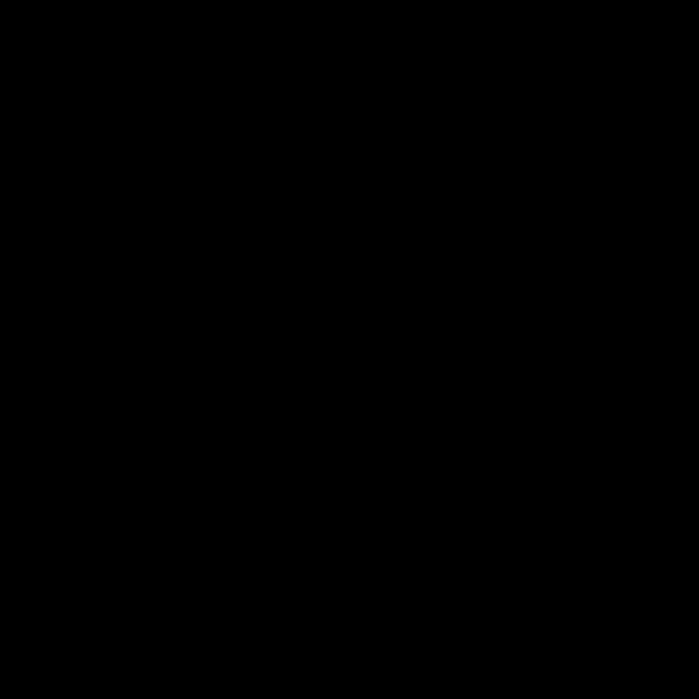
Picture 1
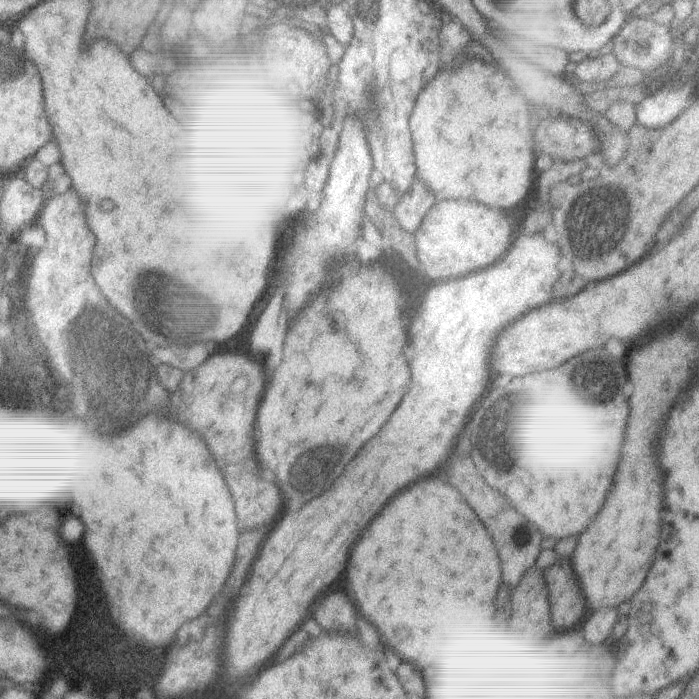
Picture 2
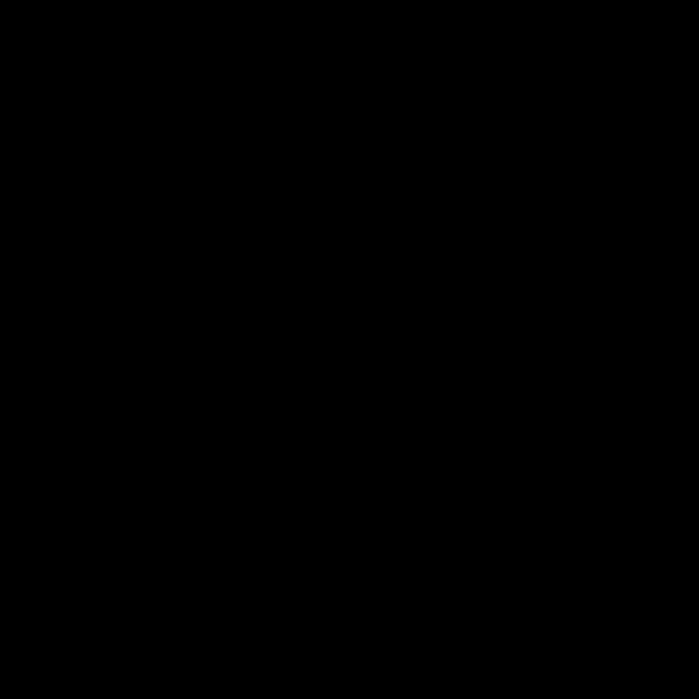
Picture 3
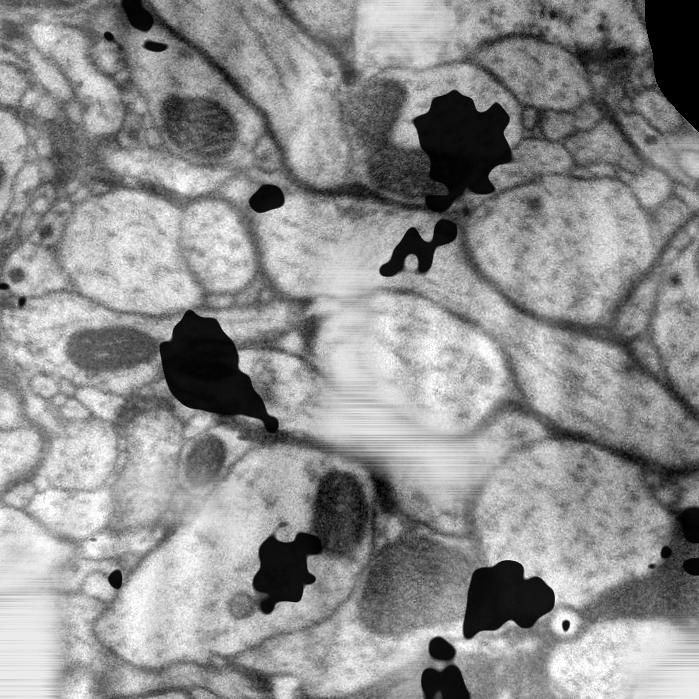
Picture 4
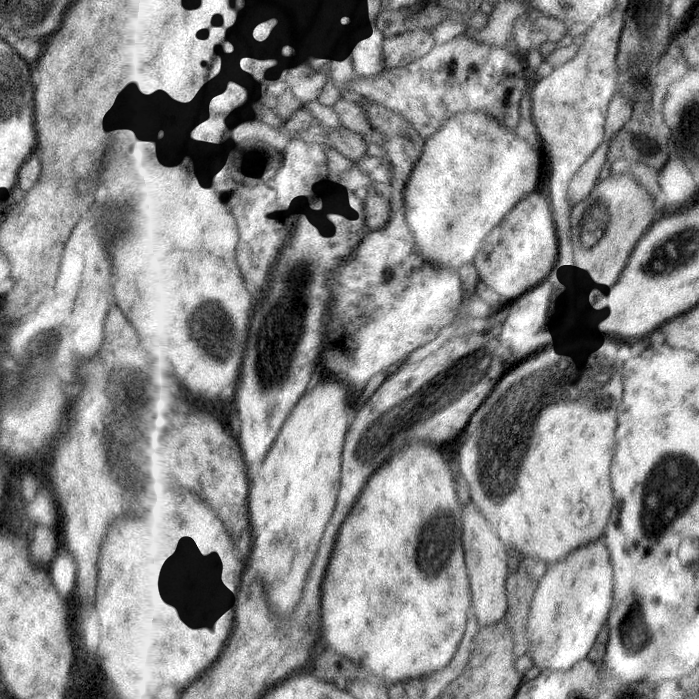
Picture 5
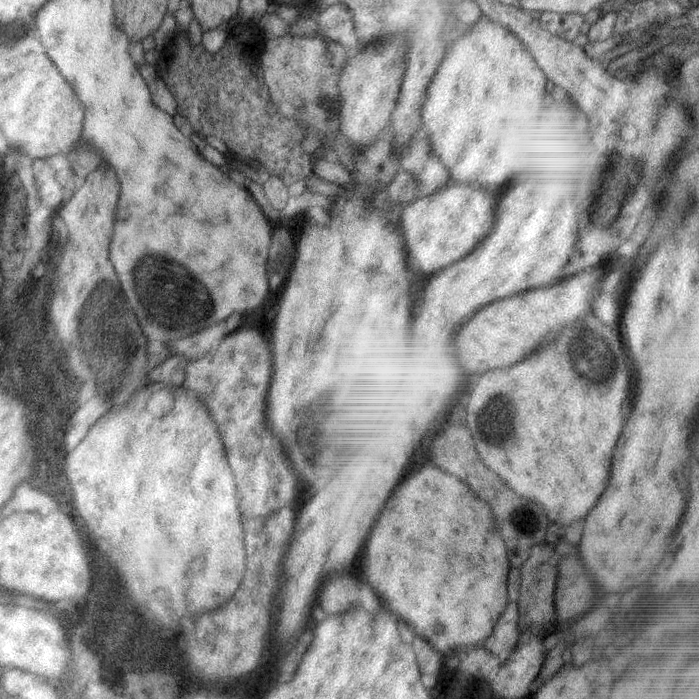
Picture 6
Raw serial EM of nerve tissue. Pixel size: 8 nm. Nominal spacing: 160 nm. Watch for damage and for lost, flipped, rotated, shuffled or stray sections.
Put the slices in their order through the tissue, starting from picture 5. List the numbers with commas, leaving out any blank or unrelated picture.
5, 4, 2, 6

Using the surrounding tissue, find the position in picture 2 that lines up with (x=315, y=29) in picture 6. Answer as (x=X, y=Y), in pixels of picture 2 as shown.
(x=317, y=19)

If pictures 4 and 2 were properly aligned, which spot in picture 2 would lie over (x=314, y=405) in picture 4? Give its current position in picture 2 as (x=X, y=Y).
(x=295, y=309)

